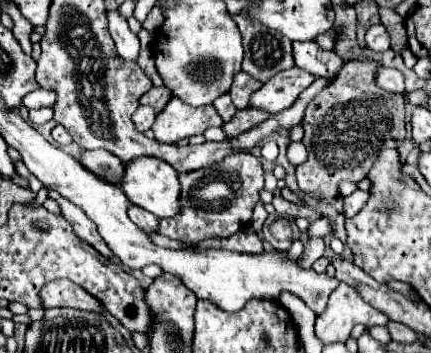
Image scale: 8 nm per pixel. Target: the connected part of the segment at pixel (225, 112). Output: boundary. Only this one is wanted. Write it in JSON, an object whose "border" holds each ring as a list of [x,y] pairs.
{"border":[[[224,93],[222,97],[218,97],[212,105],[216,107],[216,111],[220,113],[220,117],[222,117],[224,121],[228,121],[228,117],[236,113],[236,107],[234,107],[234,103],[232,103],[232,99],[230,99],[228,93]]]}

